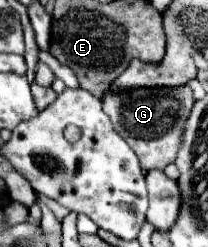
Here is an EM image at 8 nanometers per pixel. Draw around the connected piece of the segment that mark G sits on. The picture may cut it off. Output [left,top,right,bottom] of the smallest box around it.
[102,86,192,170]

